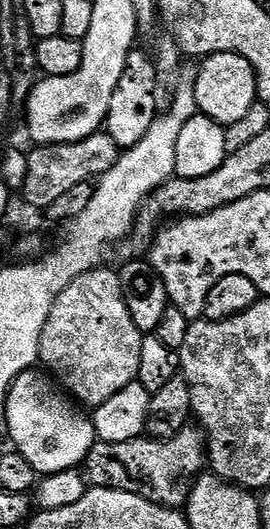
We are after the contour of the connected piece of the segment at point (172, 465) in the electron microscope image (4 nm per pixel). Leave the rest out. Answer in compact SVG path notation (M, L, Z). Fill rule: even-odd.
M187 425L179 433L170 435L168 439L142 437L122 443L98 441L93 444L89 456L85 459L83 474L94 487L118 487L129 491L131 481L149 483L157 489L161 499L169 501L169 507L177 509L177 493L173 493L175 481L171 479L181 475L183 471L195 472L199 465L207 465L207 461L199 461L199 455L207 455L205 436L196 426Z

